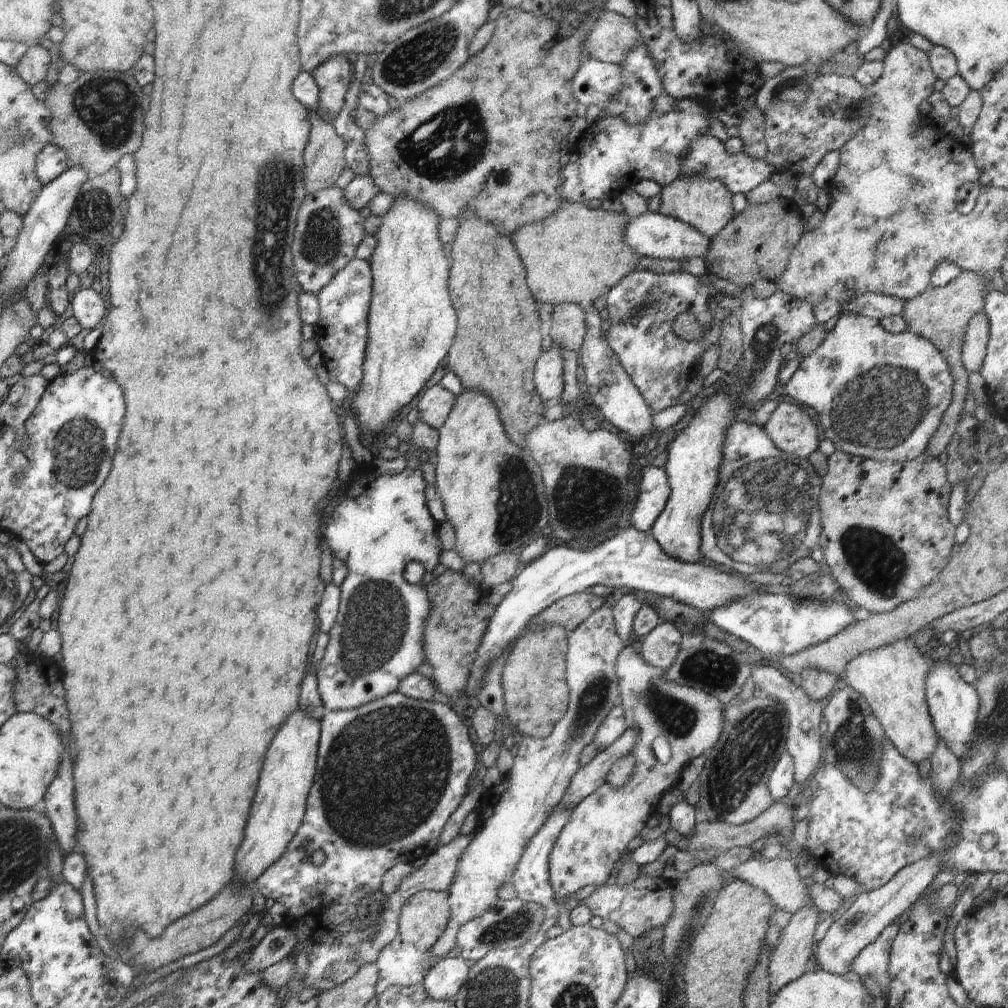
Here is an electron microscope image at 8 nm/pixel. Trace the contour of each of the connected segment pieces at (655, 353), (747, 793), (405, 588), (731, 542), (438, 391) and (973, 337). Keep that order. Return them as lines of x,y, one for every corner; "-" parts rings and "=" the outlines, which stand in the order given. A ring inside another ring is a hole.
648,270
631,272
607,294
605,307
610,319
606,324
605,337
652,412
662,412
678,405
678,397
686,391
686,384
695,375
697,359
710,346
707,333
702,342
678,338
672,332
672,322
678,314
692,314
706,332
710,331
717,311
714,301
718,295
713,286
704,284
696,275
684,271
657,273
-
645,295
654,302
650,309
654,314
647,315
645,312
648,310
643,312
639,308
643,305
638,302
643,301
=
768,694
747,700
732,700
724,707
724,726
717,744
706,757
698,782
699,808
708,821
749,825
776,800
768,790
768,777
781,754
787,752
788,714
784,704
=
376,462
373,464
360,464
350,474
349,484
346,487
344,494
342,494
342,502
334,508
334,512
330,514
330,520
328,522
322,522
320,526
320,534
324,536
324,542
326,546
332,550
334,558
342,560
346,566
348,566
348,576
346,580
339,586
339,609
334,619
332,628
330,629
329,643
325,649
322,661
317,669
318,679
318,692
322,699
323,706
328,710
354,710
354,708
360,708
376,698
384,698
388,694
394,694
398,692
400,688
400,682
410,676
410,674
418,673
419,666
426,660
426,654
424,654
424,622
428,618
428,612
430,612
430,598
428,598
428,592
426,592
426,586
421,584
409,584
404,580
404,568
408,562
414,562
414,560
420,559
420,561
427,565
427,569
432,572
438,564
440,564
440,554
443,552
441,548
440,539
438,538
439,523
432,518
428,505
426,504
426,497
424,496
424,490
427,483
422,476
420,469
405,468
399,474
380,474
375,467
=
735,421
726,430
718,484
701,524
700,552
740,574
781,573
820,549
822,479
808,459
782,452
763,426
=
440,383
428,388
420,400
418,400
418,410
420,421
430,426
430,428
439,429
454,406
456,395
446,388
442,388
=
984,311
978,312
968,323
966,334
964,334
961,359
964,368
969,373
982,370
990,338
989,326

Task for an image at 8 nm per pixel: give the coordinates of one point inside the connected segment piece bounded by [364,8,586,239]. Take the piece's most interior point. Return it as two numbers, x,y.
488,140

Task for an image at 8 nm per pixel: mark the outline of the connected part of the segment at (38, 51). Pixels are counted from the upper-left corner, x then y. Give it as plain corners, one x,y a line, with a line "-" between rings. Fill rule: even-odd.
30,45
15,70
26,84
33,87
38,82
46,80
46,72
50,68
52,58
48,49
42,45

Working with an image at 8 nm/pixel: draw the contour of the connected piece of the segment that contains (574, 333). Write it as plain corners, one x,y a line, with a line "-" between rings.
560,303
553,306
550,336
555,345
579,352
586,332
586,322
582,305

